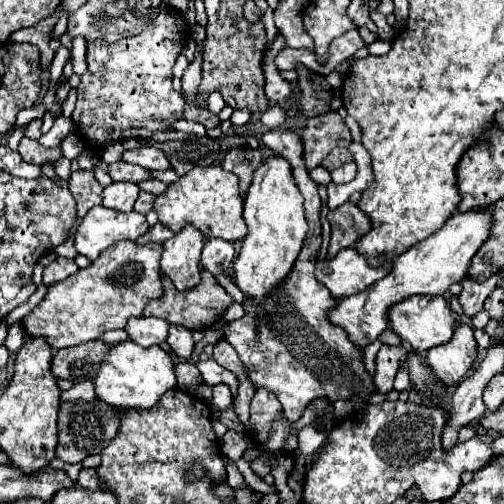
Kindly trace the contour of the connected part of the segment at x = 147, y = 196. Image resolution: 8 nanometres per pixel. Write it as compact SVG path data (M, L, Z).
M140 192L140 198L136 200L134 210L136 210L136 212L142 212L142 214L148 214L148 212L154 208L154 200L156 200L154 194L150 194L150 192Z

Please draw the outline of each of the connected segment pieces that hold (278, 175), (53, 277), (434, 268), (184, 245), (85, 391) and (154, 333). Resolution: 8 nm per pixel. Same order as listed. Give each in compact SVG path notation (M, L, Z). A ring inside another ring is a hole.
M268 156L258 170L254 170L252 184L244 198L244 222L248 226L248 236L242 240L242 250L234 262L236 286L246 296L262 300L272 286L286 278L308 232L304 198L292 178L290 162L286 158Z
M56 258L54 262L50 262L46 268L44 268L44 284L50 286L54 282L60 282L72 274L78 272L78 266L74 264L74 260L68 260L68 258Z
M494 206L468 210L468 212L456 212L438 232L434 232L426 240L414 244L410 250L400 254L394 260L394 270L386 278L374 282L374 286L362 290L360 294L340 300L340 304L330 312L330 322L348 330L348 336L360 348L374 342L378 334L388 328L388 322L386 322L388 306L414 294L442 296L448 292L452 284L460 282L468 274L474 254L480 250L480 246L486 242L490 234L492 214L494 214Z
M186 226L174 238L164 242L160 268L180 292L192 290L194 286L200 284L202 248L204 248L204 236L194 226Z
M94 380L78 382L70 390L64 390L60 396L62 402L94 402L94 398Z
M130 318L130 322L126 324L126 332L130 336L130 340L134 340L136 344L150 348L156 344L166 342L168 338L168 326L164 320L160 318Z

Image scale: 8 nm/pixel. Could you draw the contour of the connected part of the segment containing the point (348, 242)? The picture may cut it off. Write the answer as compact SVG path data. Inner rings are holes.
M346 202L336 210L330 210L328 220L332 226L332 238L330 238L326 258L334 258L338 250L354 246L372 228L370 218L362 214L358 206L352 202Z

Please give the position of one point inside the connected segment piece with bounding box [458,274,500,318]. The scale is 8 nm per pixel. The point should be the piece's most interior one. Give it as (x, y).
(473, 294)

